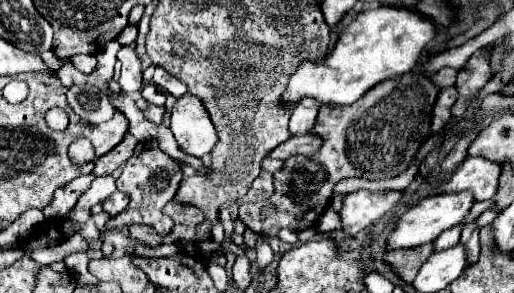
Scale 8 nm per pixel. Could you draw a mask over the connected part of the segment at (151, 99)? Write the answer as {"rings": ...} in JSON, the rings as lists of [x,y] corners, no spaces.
{"rings":[[[146,84],[142,88],[142,98],[146,98],[146,102],[154,104],[154,106],[164,106],[164,100],[166,100],[164,92],[158,86],[154,86],[154,84]]]}

